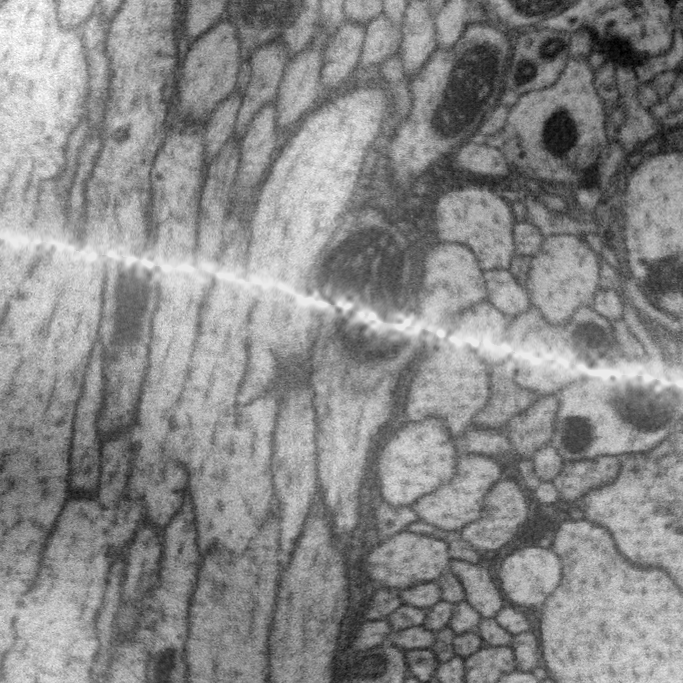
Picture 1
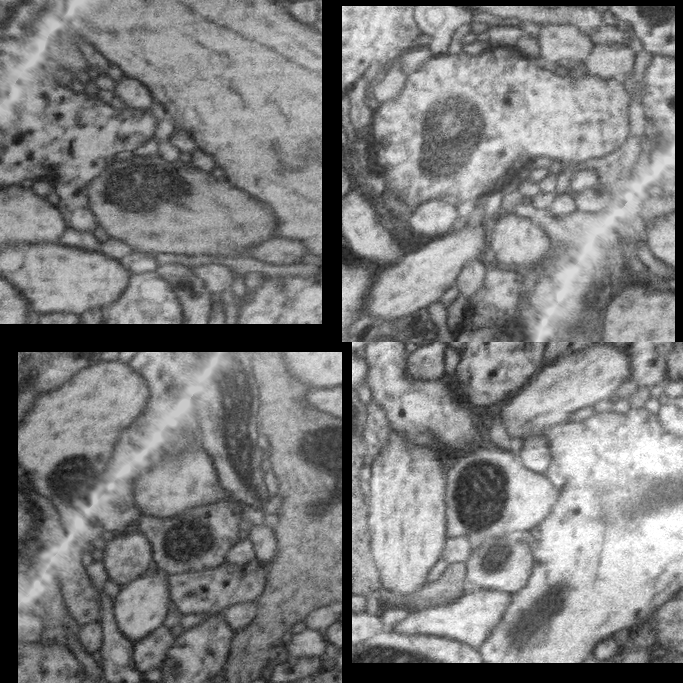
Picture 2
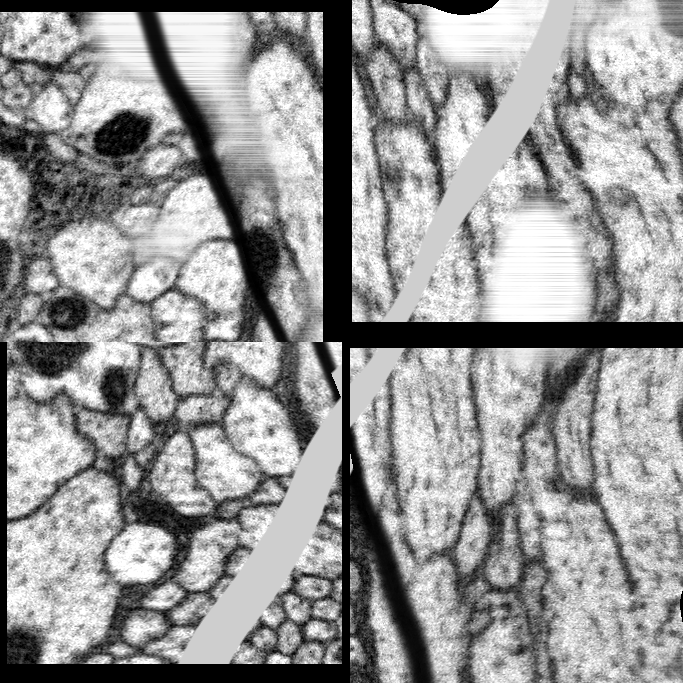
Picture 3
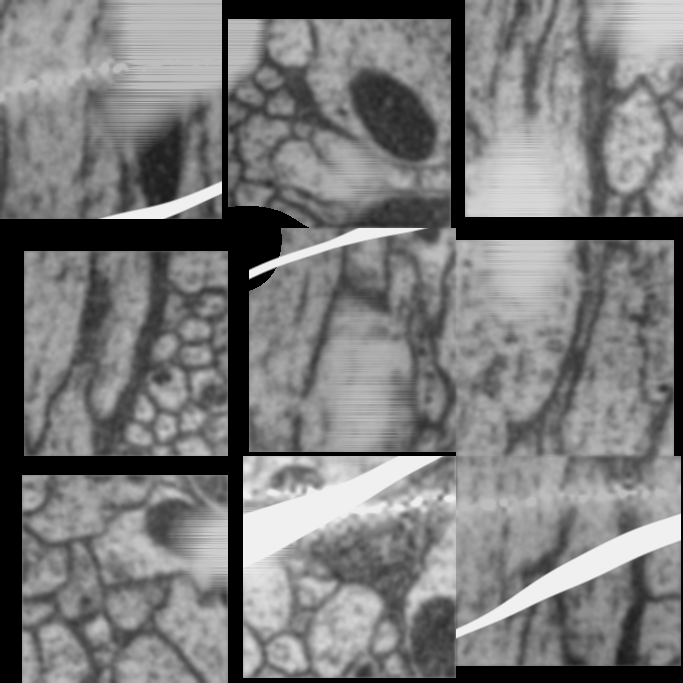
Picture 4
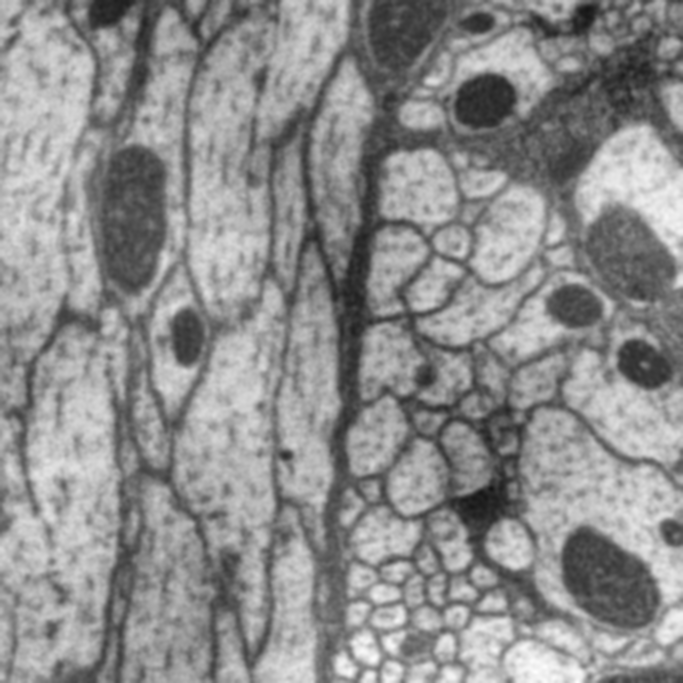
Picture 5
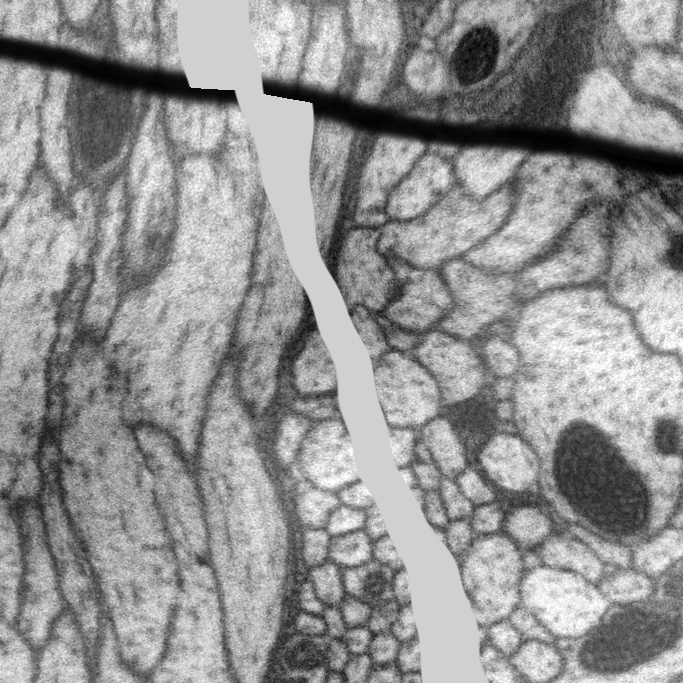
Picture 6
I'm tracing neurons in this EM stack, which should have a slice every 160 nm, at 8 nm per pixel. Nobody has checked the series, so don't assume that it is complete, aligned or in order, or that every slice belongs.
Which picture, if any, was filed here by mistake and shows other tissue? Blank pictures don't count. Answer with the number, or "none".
2

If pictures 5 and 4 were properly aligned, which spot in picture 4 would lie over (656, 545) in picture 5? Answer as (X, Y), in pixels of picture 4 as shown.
(427, 63)

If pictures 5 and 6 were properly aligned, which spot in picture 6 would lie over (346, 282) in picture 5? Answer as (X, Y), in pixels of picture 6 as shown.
(347, 174)

